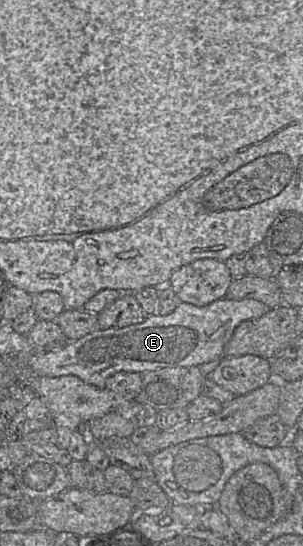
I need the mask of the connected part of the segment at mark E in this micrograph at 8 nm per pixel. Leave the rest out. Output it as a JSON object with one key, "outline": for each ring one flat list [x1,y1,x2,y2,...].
{"outline":[[224,297,206,306,180,302,177,308,168,315,148,315,141,323,126,327,97,329,60,347,35,349,28,357,26,366,34,376,76,375,84,382,100,388,105,387,106,380,110,376,121,371,144,373,163,367,200,366,223,356,225,345,241,322,259,318,269,310,269,307,255,299,230,300]]}

